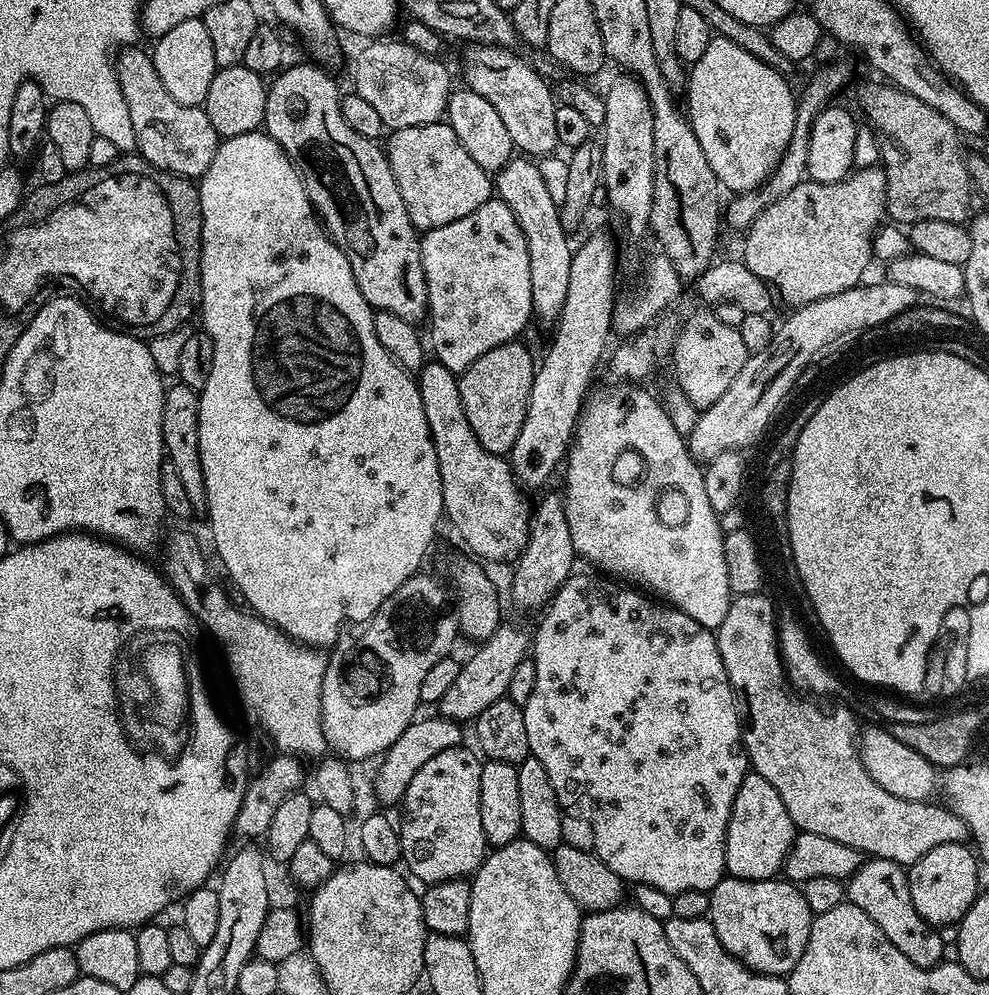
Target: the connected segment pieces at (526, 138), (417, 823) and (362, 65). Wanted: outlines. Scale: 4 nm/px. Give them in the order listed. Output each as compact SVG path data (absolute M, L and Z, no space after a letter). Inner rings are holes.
M472 44L464 52L464 81L463 83L474 94L482 94L494 110L498 110L498 118L506 126L512 139L513 149L522 151L532 158L551 156L557 151L558 141L554 130L554 114L558 107L558 101L554 95L553 85L547 84L526 61L520 56L515 56L512 48L501 48L498 44Z
M464 747L447 748L434 754L410 778L410 786L406 786L402 801L404 821L398 824L400 855L403 867L408 867L424 886L471 877L484 861L489 847L482 830L482 760L475 751L472 753Z
M392 38L365 43L368 45L359 52L354 66L355 93L373 106L391 131L439 123L452 93L447 68L436 56L422 54L403 40L388 39Z

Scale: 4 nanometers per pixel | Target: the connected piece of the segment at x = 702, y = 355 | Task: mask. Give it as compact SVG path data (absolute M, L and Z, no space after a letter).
M704 311L708 312L696 312L681 328L679 326L670 349L676 384L696 410L709 408L722 398L722 394L726 394L730 382L738 378L738 370L742 370L750 355L750 347L744 341L740 328L726 326L726 322L716 317L715 311Z

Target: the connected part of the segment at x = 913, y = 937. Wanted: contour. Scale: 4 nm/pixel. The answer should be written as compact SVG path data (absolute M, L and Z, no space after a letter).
M868 858L861 863L859 870L846 881L847 903L858 906L858 910L866 910L874 923L914 966L932 968L941 963L944 956L944 940L940 937L941 929L935 924L926 922L918 909L914 907L914 898L910 898L910 882L905 865L893 860Z

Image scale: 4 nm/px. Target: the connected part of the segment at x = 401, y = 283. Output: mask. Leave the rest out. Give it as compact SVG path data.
M307 63L285 67L273 79L277 80L268 84L263 131L282 146L298 170L325 232L339 246L342 254L346 254L346 262L350 262L350 270L358 282L358 290L362 290L362 298L366 298L374 310L398 314L398 318L413 322L423 321L428 315L428 291L420 257L420 236L410 222L410 214L406 214L406 202L402 202L398 182L394 182L385 149L377 141L362 138L358 130L350 130L350 126L346 126L346 118L342 118L340 109L342 89L332 81L328 73L331 71L315 63Z

